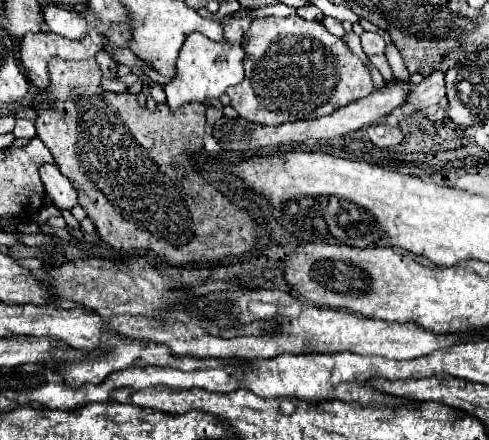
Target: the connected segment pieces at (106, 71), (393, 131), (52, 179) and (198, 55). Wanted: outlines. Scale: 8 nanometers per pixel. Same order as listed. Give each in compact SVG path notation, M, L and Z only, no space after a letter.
M101 50L97 54L96 59L100 65L103 77L109 79L114 78L117 72L117 64L112 60L109 53L105 50Z
M374 124L374 126L370 126L368 128L368 138L378 148L392 148L392 146L398 146L404 140L402 132L398 128L388 126L388 124Z
M44 164L44 166L40 166L40 178L44 182L48 200L52 200L58 208L70 210L70 208L74 208L78 204L74 186L68 182L66 176L60 174L60 170L56 168L56 164Z
M198 32L190 34L180 50L180 58L176 64L178 74L164 86L170 112L176 112L180 106L192 100L220 98L226 92L226 88L240 84L240 80L244 80L242 58L244 58L244 50L240 46L230 46L226 40L212 42Z

